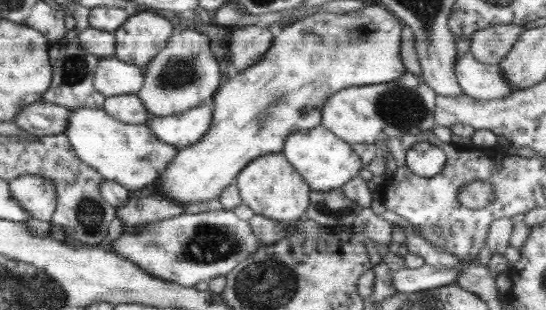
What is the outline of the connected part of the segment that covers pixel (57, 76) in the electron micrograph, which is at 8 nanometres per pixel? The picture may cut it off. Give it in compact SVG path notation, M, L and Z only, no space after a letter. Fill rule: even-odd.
M66 41L66 46L49 49L49 62L52 66L52 81L42 94L42 100L59 104L69 110L79 107L102 107L106 96L97 92L93 77L100 57L87 52L76 41Z

